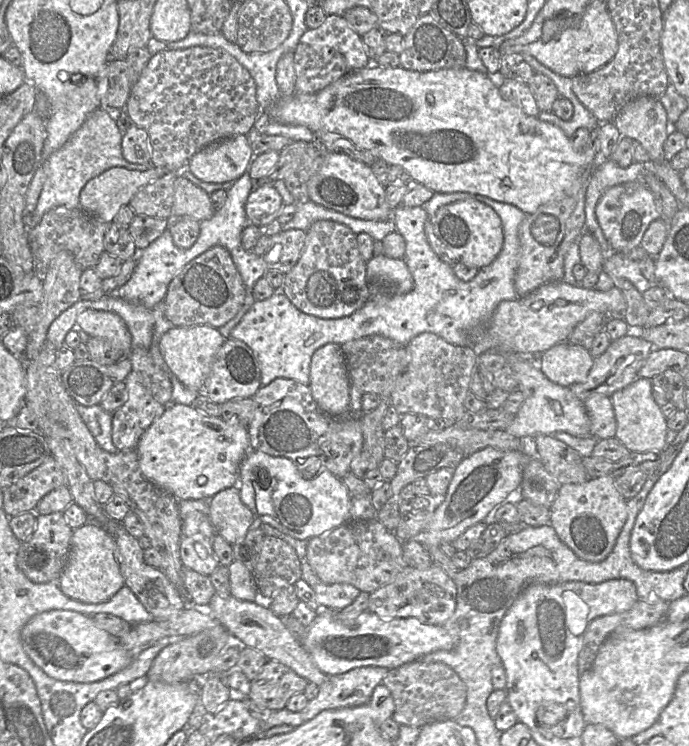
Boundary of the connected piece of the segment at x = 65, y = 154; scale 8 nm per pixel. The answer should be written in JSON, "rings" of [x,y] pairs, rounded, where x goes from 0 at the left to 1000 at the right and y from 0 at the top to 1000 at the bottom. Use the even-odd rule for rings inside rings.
{"rings":[[[145,143],[126,157],[118,170],[103,181],[89,198],[71,209],[62,221],[67,237],[54,276],[45,288],[36,288],[35,282],[33,298],[39,315],[41,308],[52,303],[68,283],[84,276],[115,279],[116,257],[120,251],[128,243],[151,229],[164,224],[210,229],[221,224],[219,217],[212,220],[189,218],[179,210],[179,182],[170,168],[167,151]]]}

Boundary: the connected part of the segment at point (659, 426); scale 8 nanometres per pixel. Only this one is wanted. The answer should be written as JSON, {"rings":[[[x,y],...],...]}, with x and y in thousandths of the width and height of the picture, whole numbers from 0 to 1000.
{"rings":[[[926,505],[917,515],[891,525],[885,532],[896,568],[893,586],[914,606],[961,606],[968,599],[967,560],[948,535],[946,520],[943,508]]]}

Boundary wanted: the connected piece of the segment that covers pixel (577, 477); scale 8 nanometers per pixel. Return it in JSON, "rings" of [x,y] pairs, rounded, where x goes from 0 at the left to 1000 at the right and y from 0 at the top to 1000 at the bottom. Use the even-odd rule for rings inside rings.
{"rings":[[[791,582],[776,584],[772,591],[791,629],[813,650],[840,649],[859,642],[846,625],[846,613],[819,592]]]}

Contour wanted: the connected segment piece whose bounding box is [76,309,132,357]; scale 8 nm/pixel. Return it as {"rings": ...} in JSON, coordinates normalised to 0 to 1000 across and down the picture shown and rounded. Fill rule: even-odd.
{"rings":[[[125,414],[112,424],[110,434],[131,452],[155,457],[165,468],[187,479],[192,453],[181,432],[171,421]]]}

